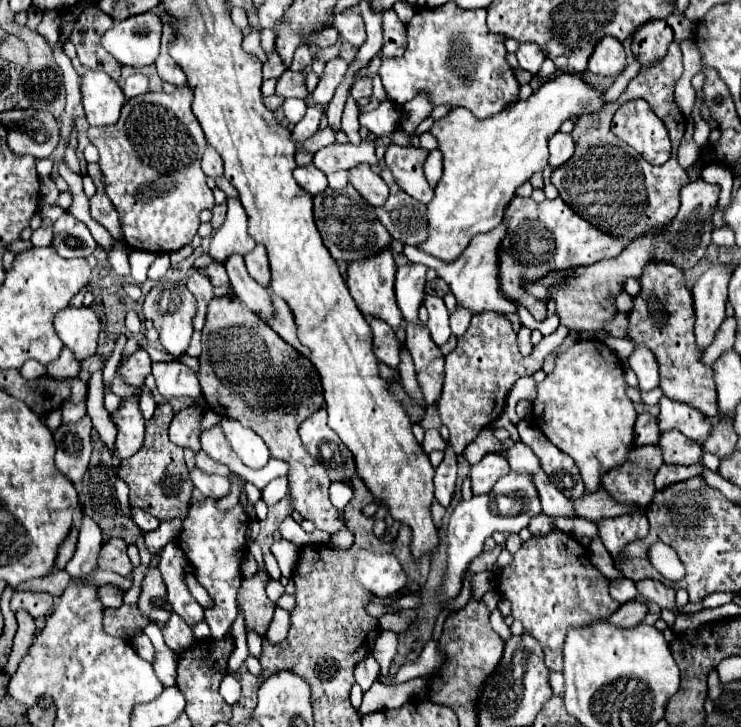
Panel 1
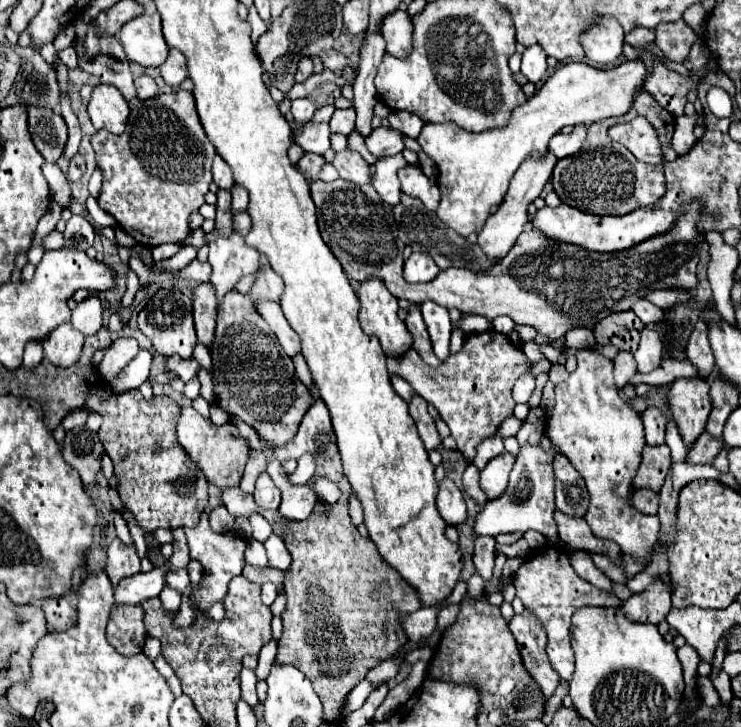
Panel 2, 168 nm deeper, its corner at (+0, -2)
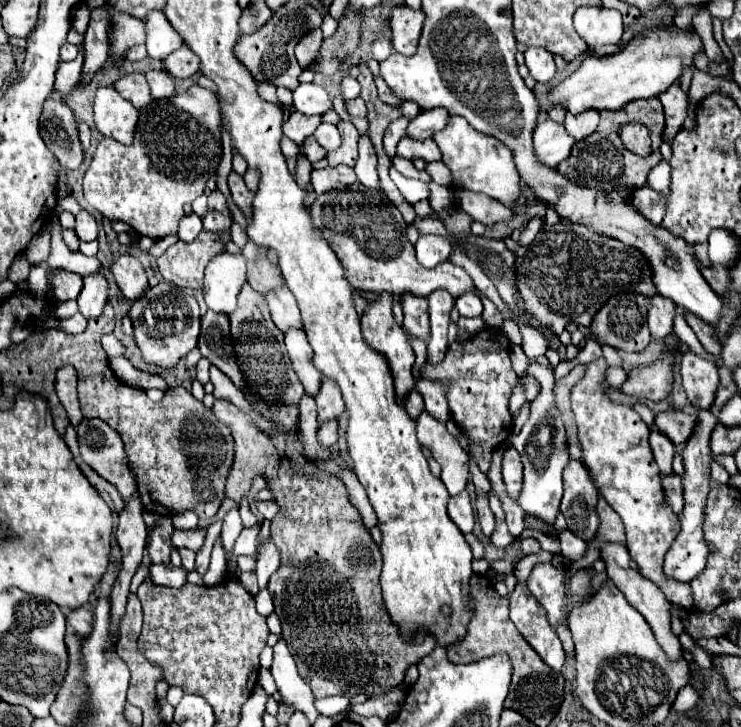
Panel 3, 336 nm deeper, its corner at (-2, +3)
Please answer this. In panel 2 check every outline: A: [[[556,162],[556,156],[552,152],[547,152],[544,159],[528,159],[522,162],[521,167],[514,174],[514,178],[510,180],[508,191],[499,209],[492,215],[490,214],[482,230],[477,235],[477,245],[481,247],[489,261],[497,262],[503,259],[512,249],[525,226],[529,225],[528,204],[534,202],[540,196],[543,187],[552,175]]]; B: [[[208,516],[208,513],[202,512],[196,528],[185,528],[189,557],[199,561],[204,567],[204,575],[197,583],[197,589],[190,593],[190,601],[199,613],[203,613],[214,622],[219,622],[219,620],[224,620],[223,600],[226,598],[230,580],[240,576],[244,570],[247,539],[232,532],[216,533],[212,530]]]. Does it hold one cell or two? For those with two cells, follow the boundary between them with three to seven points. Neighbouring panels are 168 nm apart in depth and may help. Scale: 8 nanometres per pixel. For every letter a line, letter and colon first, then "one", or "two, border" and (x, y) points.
A: one
B: one

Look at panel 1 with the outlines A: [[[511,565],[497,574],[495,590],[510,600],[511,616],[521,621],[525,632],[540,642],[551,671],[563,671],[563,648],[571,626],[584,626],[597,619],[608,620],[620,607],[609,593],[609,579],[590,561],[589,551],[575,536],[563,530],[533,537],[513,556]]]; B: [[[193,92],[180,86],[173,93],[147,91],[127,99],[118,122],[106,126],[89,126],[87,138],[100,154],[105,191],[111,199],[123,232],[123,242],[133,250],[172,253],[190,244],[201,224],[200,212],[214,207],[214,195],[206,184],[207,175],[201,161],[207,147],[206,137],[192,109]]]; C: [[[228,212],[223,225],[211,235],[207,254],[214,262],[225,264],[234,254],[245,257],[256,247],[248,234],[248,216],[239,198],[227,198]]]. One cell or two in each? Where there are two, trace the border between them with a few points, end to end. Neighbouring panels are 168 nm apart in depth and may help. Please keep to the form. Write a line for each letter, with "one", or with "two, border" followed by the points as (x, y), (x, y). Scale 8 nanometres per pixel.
A: one
B: one
C: one

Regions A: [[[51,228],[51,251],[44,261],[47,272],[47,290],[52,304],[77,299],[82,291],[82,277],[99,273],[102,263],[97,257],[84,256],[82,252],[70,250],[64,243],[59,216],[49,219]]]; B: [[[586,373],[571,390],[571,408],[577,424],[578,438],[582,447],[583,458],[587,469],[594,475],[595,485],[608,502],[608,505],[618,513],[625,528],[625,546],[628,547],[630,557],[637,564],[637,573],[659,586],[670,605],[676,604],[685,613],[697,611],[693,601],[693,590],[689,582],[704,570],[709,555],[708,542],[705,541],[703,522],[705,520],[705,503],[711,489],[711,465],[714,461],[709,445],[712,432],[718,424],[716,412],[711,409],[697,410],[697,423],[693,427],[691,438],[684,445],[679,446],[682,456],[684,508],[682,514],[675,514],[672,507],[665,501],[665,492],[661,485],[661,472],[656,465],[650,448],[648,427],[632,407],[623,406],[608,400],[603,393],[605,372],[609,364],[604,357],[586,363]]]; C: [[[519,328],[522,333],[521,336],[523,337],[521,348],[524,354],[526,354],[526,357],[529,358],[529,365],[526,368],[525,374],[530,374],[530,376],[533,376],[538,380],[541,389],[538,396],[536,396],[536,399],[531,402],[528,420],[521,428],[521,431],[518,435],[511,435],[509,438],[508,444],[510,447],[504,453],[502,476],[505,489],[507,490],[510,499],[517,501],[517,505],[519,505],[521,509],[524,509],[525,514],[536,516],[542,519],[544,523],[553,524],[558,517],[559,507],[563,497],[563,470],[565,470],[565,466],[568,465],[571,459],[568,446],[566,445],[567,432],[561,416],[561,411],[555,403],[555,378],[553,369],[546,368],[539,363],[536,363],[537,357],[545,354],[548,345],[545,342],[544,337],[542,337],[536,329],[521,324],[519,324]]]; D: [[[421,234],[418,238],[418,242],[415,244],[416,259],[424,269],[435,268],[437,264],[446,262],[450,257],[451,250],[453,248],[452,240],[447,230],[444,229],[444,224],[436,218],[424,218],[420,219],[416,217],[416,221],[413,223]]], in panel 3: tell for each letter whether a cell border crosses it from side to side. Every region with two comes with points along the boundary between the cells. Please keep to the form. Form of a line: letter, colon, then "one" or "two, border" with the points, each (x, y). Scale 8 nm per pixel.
A: two, border (46, 268), (51, 270), (61, 268), (77, 273), (81, 277)
B: two, border (680, 516), (680, 531), (666, 551), (662, 561), (662, 568), (670, 577), (688, 583)
C: two, border (510, 446), (519, 453), (522, 465), (522, 488), (517, 500)
D: two, border (421, 235), (435, 233), (449, 237)

